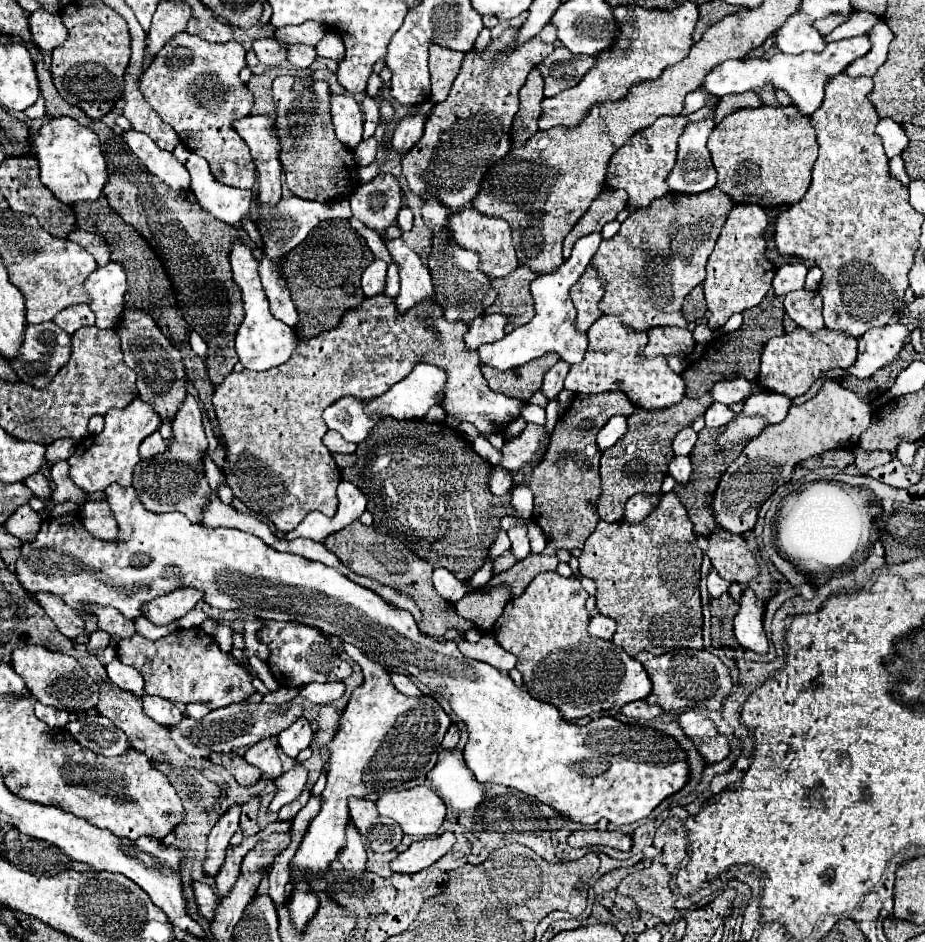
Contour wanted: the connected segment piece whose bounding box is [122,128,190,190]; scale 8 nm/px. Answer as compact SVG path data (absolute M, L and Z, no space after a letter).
M130 128L124 134L124 140L128 144L128 148L146 164L146 168L162 178L170 188L180 190L180 188L188 188L190 186L190 174L186 170L186 166L182 162L176 160L176 156L172 152L160 150L150 136Z

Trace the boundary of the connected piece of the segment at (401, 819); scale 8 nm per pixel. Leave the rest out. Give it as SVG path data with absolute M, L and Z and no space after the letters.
M426 786L388 792L380 796L376 806L382 816L396 820L404 834L412 836L438 834L446 818L446 806L442 798Z

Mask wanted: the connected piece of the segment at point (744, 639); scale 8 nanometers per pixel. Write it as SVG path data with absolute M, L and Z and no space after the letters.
M750 588L744 590L740 610L734 618L734 634L744 650L768 654L768 638L762 626L762 618L764 618L764 606Z

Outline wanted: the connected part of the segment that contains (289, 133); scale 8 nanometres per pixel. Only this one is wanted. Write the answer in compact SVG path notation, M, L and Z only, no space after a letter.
M278 76L272 84L272 94L278 104L276 130L282 142L280 162L286 174L288 188L302 199L324 205L348 198L358 186L358 164L352 150L338 142L330 116L330 90L322 80Z

